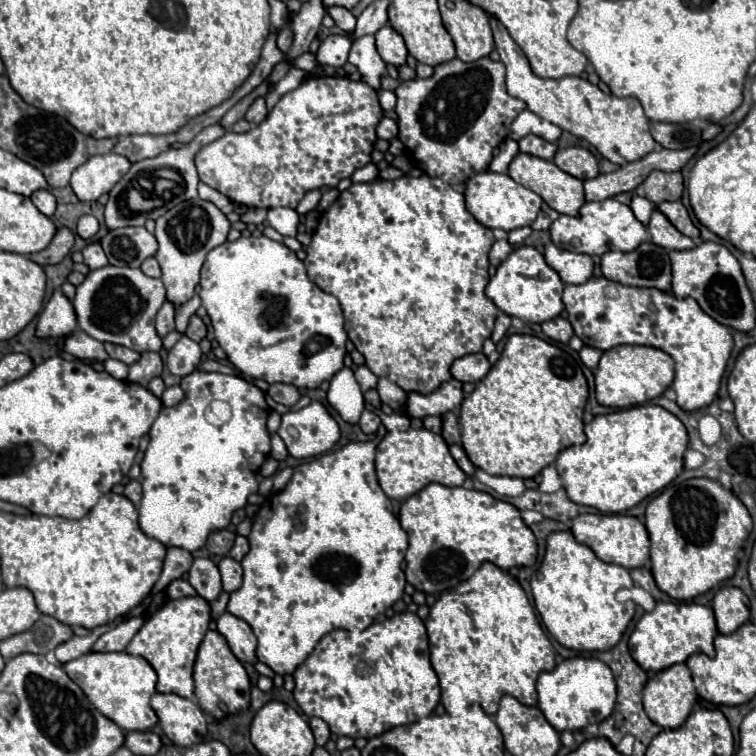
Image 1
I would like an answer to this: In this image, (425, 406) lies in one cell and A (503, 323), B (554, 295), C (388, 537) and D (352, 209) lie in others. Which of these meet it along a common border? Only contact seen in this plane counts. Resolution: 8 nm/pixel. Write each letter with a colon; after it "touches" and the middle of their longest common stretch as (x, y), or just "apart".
A: apart
B: apart
C: apart
D: touches (429, 392)

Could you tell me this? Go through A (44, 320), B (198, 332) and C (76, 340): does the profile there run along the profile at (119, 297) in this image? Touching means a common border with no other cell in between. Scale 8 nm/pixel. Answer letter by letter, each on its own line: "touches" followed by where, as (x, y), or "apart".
A: touches (75, 315)
B: apart
C: touches (91, 336)

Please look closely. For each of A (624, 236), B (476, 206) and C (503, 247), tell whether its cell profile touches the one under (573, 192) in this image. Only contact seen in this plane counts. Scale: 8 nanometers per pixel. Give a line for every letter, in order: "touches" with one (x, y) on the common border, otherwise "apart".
A: touches (572, 214)
B: touches (525, 186)
C: apart

